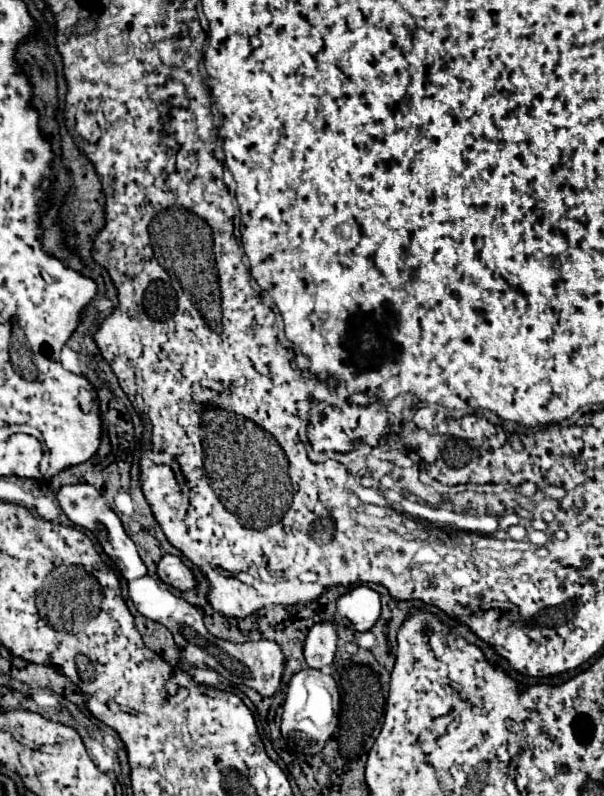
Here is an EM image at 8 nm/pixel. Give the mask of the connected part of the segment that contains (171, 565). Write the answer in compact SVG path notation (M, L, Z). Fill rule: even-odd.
M165 554L161 558L157 566L157 574L167 586L173 586L177 590L191 590L197 584L193 572L181 562L181 558L171 556L171 554Z

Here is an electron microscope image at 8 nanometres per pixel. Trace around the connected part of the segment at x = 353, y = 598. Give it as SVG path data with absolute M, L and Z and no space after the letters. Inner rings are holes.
M355 586L337 602L339 620L357 632L371 630L381 614L379 594L369 586Z

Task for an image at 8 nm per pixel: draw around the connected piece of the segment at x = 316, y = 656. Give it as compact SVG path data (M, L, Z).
M337 622L315 624L309 630L305 644L305 660L309 668L321 670L323 666L331 666L335 650L337 650Z

